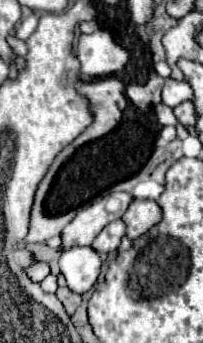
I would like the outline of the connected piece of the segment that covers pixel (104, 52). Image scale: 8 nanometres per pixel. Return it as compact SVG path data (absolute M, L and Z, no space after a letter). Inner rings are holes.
M99 29L91 35L81 35L77 43L77 59L81 77L107 77L125 67L129 51L117 45L109 31Z

